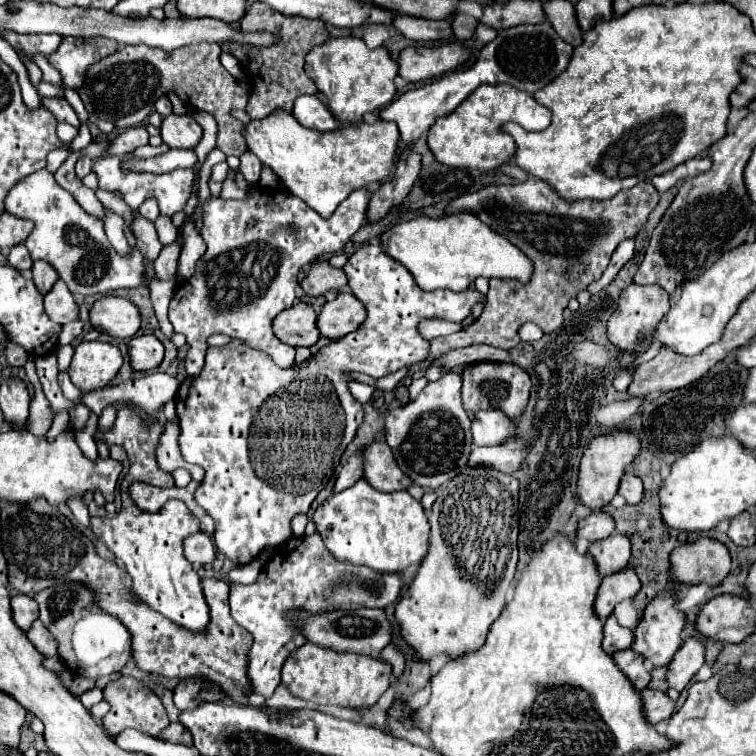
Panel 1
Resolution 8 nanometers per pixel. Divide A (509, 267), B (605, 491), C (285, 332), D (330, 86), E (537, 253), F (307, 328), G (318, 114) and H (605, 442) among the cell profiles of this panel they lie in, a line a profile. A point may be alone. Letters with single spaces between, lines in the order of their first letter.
A
B H
C F
D
E
G

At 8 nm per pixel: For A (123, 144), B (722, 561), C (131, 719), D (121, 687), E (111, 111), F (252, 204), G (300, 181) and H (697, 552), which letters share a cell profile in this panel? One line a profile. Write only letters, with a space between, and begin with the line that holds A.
A
B H
C D
E
F
G

